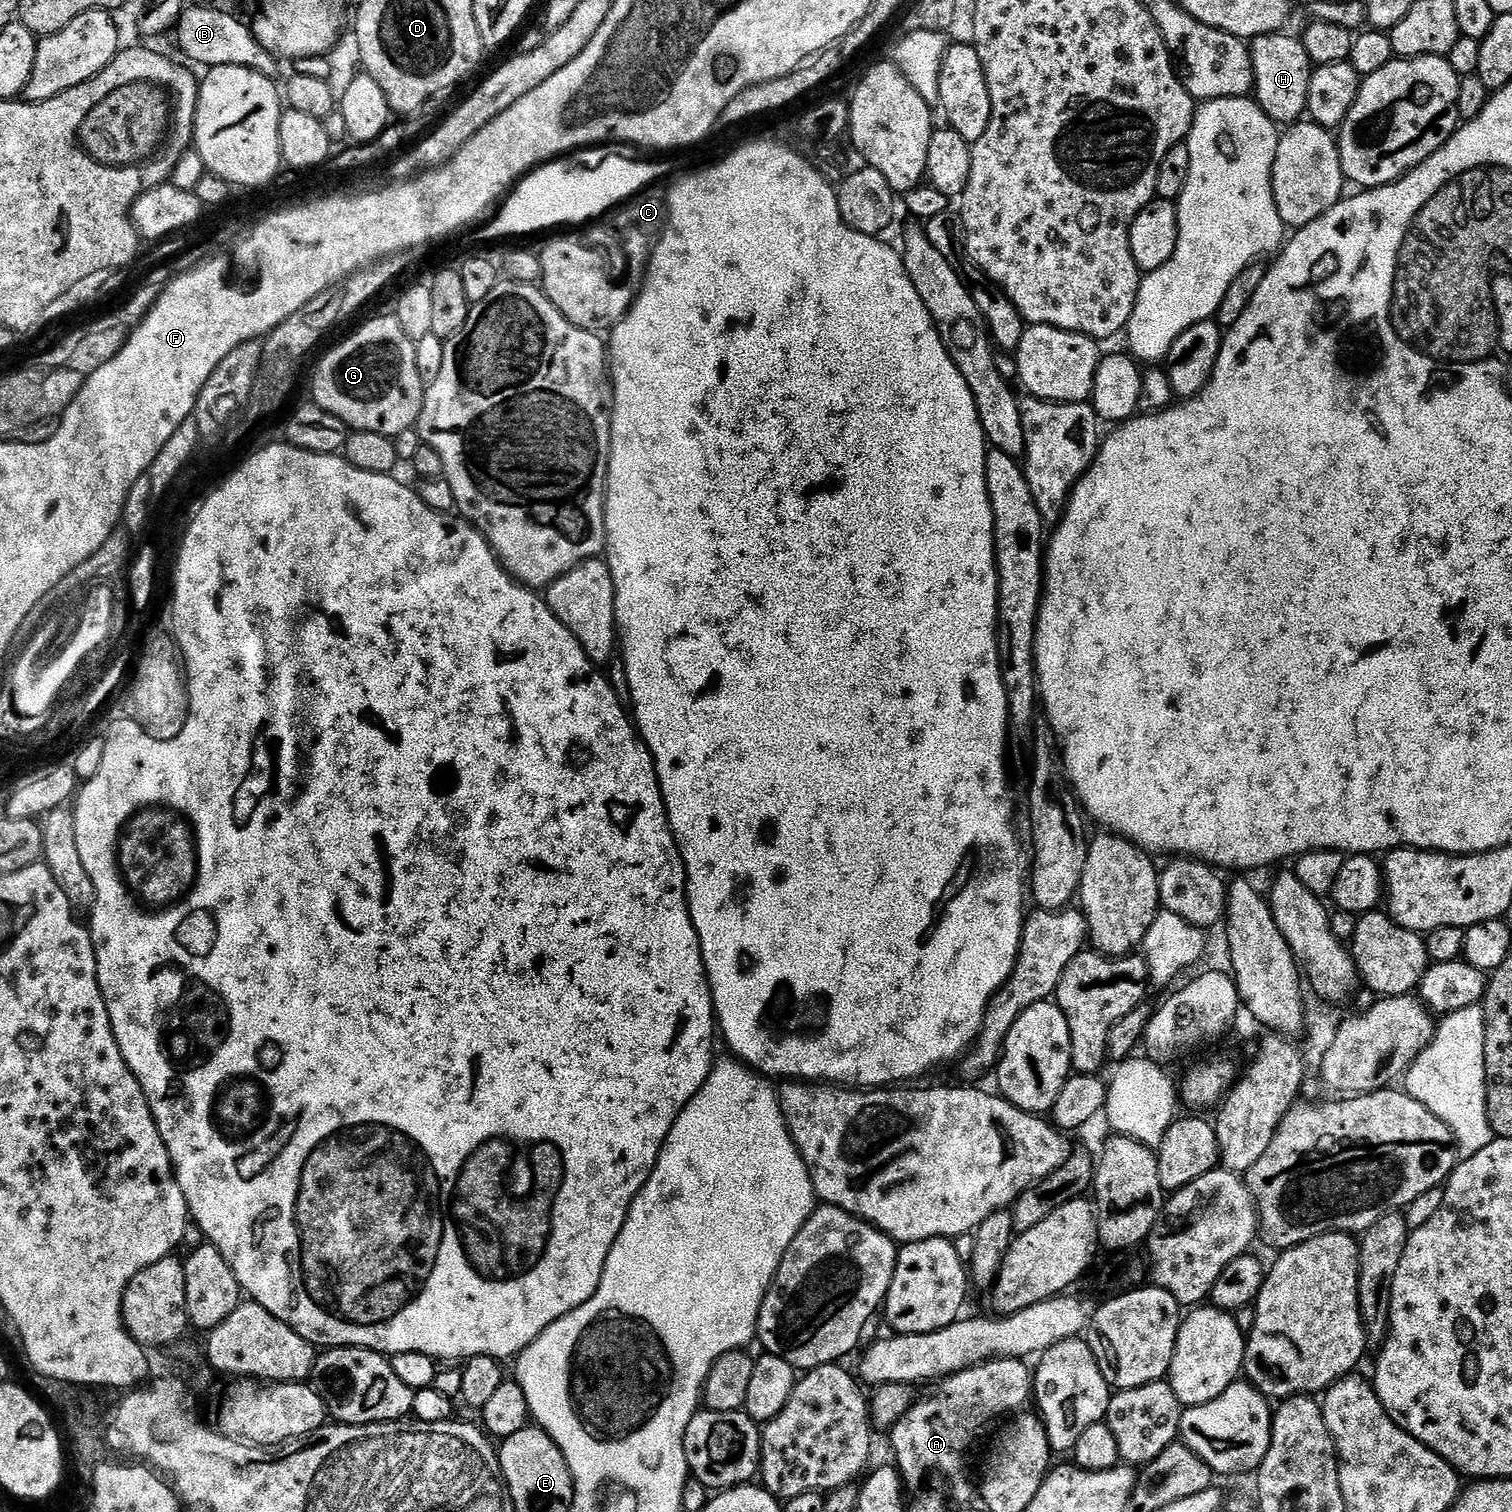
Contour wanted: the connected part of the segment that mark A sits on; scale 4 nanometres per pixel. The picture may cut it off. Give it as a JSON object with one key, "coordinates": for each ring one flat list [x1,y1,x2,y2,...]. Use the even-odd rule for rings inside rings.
{"coordinates":[[1025,1361,1005,1364,1008,1365,1004,1369,994,1370,990,1375,978,1374,974,1378,970,1370,951,1375,941,1383,942,1392,907,1409,889,1429,896,1469,907,1489,920,1487,930,1474,936,1474,944,1480,956,1503,968,1504,975,1499,976,1482,972,1480,968,1450,988,1424,1021,1411,1034,1392,1034,1376]]}

